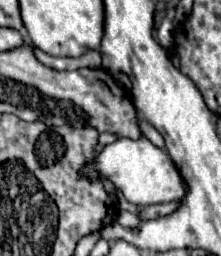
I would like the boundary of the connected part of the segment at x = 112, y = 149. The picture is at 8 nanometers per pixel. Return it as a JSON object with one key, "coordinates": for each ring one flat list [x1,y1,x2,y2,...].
{"coordinates":[[120,138,114,144,108,144,100,154,96,154,94,164,84,168,84,174,94,178,94,176,106,176,114,182,118,190,122,190,124,198,130,204,138,206,150,206,150,204,162,204,162,202,174,202,182,200,188,192,184,178,180,176,180,170,172,162,166,150,156,148,150,140,146,138]]}

